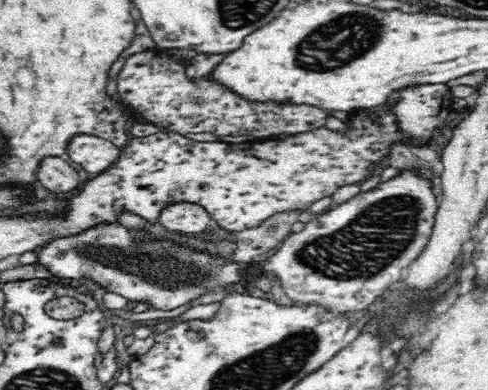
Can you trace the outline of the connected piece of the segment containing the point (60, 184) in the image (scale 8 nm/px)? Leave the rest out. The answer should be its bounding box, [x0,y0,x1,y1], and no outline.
[37,158,79,192]

